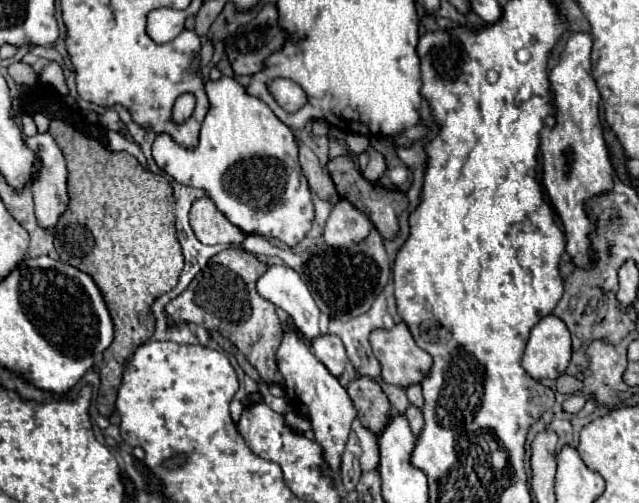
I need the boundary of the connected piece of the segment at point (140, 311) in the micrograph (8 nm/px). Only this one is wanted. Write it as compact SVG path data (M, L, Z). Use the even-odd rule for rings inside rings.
M54 119L50 121L48 131L58 147L62 149L68 165L68 197L70 203L66 211L60 215L56 227L54 227L54 245L64 263L70 263L78 267L80 271L86 271L102 291L102 297L106 301L106 307L110 311L110 317L114 321L114 341L104 351L102 363L98 365L100 371L100 391L96 407L100 415L110 417L114 413L116 393L122 381L124 367L132 353L146 343L152 337L154 331L154 315L152 315L152 303L172 291L178 285L178 277L182 273L184 257L180 251L180 243L176 239L174 231L174 197L172 187L162 175L154 175L140 167L136 157L128 153L110 153L106 151L98 141L84 137L68 123Z

